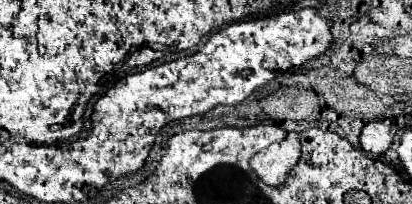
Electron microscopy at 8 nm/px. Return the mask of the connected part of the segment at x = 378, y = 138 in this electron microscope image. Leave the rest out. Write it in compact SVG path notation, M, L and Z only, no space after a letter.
M376 120L376 122L364 124L360 134L362 150L372 154L384 154L392 144L394 130L396 126L392 124L392 120Z

